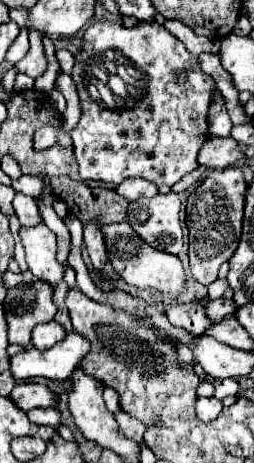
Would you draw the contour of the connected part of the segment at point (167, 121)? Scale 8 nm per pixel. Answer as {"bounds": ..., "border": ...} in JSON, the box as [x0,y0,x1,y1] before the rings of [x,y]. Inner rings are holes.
{"bounds":[71,20,217,186],"border":[[[155,20],[137,22],[133,28],[101,22],[91,24],[85,30],[83,48],[75,56],[75,68],[71,76],[77,84],[83,106],[83,116],[77,128],[71,132],[81,180],[111,182],[117,186],[127,178],[143,176],[157,186],[173,186],[185,174],[197,168],[195,156],[201,144],[207,140],[207,112],[211,106],[211,96],[217,92],[217,86],[213,78],[201,70],[197,56],[189,54],[183,42],[175,38],[163,24]],[[105,48],[119,50],[149,76],[147,96],[141,98],[141,102],[133,110],[105,108],[105,102],[97,92],[97,82],[101,82],[101,76],[95,74],[95,62],[93,70],[89,70],[89,78],[85,78],[85,66],[89,66],[89,56]],[[183,70],[185,80],[179,82],[175,76]]]}

